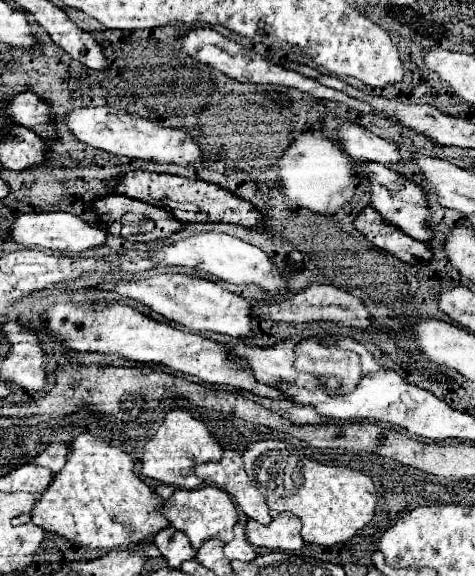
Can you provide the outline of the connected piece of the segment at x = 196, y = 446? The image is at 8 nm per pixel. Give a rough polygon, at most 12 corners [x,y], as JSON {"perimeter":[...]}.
{"perimeter":[[167,413],[141,473],[177,489],[203,485],[195,467],[221,459],[205,423]]}

